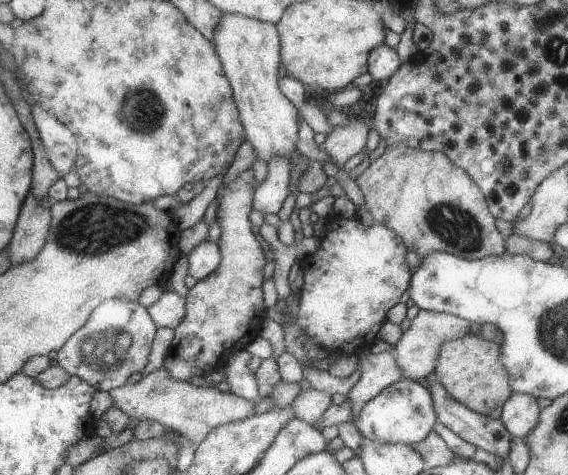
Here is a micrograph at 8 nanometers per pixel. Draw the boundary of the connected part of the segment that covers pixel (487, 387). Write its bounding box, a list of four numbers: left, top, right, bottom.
[434,333,514,419]

